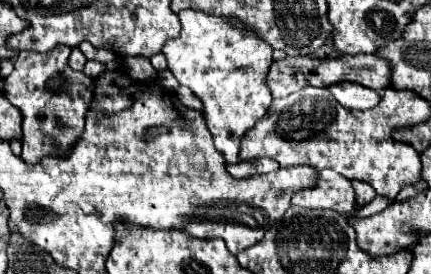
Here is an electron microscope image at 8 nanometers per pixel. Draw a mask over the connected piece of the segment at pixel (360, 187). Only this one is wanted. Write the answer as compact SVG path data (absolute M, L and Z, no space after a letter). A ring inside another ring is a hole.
M353 181L353 189L355 189L355 201L359 205L365 205L367 201L375 199L375 195L377 195L375 189L369 187L369 183L365 183L365 181Z

